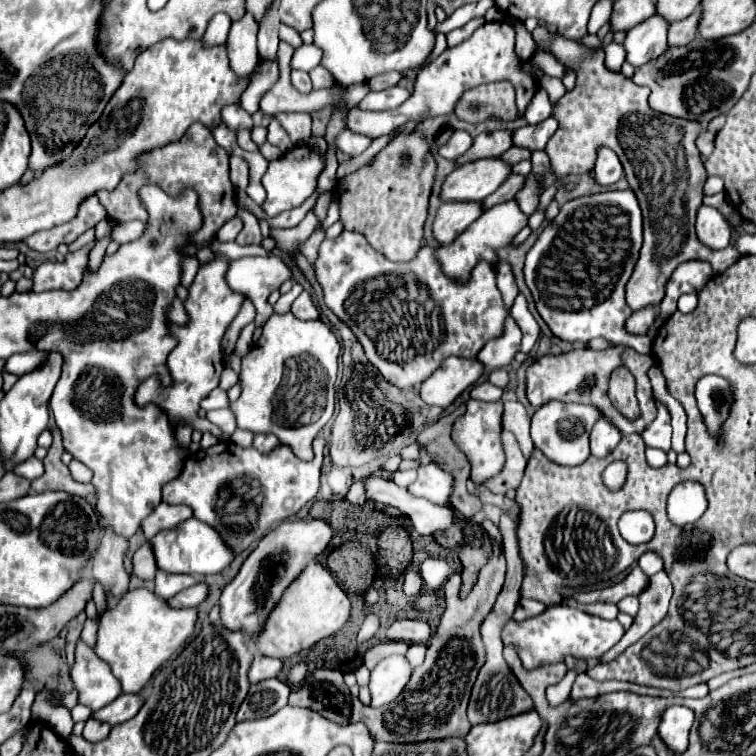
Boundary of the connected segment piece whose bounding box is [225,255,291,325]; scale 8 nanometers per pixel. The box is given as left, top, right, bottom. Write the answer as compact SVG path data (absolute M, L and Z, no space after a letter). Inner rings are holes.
M275 255L243 257L231 261L225 273L227 285L249 297L255 305L255 325L263 325L273 315L273 305L269 305L267 299L287 279L291 279L291 269Z

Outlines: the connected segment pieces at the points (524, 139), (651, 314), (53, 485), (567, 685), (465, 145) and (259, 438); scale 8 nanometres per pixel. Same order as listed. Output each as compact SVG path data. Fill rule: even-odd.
M553 117L537 123L537 125L525 125L521 129L515 129L515 145L527 147L531 151L545 149L547 141L557 131L557 121Z
M647 305L647 307L643 307L643 309L639 309L639 311L635 311L629 319L627 319L627 327L633 331L633 333L649 333L649 329L653 327L651 323L655 321L655 315L657 315L657 311L655 311L655 305Z
M53 429L53 445L49 447L49 453L45 457L45 473L31 483L31 493L41 493L41 491L67 491L75 493L79 497L93 497L95 489L93 483L79 483L71 477L69 467L61 461L61 455L65 453L61 433L59 429Z
M569 669L567 675L561 679L559 685L547 687L547 699L549 699L551 705L557 705L557 703L561 703L561 701L565 701L565 699L569 697L569 693L571 693L571 685L573 685L575 677L577 677L577 669Z
M455 131L455 133L451 135L451 139L449 139L445 145L439 147L437 153L439 153L441 157L445 157L445 159L455 161L455 159L461 157L471 145L473 145L473 139L469 137L469 133L465 133L465 131Z
M267 433L267 435L255 435L253 445L255 445L261 453L271 453L275 447L279 447L279 445L281 445L281 441L279 441L275 435Z

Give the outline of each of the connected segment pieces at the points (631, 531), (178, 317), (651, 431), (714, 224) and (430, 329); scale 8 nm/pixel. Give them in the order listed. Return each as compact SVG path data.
M626 511L619 519L619 533L629 543L647 543L653 537L653 529L653 517L647 511Z
M173 299L173 305L169 305L169 309L167 309L167 319L175 321L175 323L185 323L187 321L187 313L183 309L181 299Z
M655 399L657 407L657 419L647 427L647 433L643 433L643 441L647 447L657 447L663 451L671 449L671 415L664 404Z
M699 207L695 231L699 241L711 249L725 249L731 245L731 227L715 207Z
M341 231L341 235L339 235L337 239L325 239L325 241L321 243L321 247L319 247L319 257L317 257L317 261L315 261L315 275L317 275L317 281L319 281L321 289L323 289L325 305L327 305L343 323L349 325L349 329L355 333L355 337L357 337L359 343L363 345L365 355L367 355L367 359L371 361L371 365L377 367L379 373L385 377L385 381L389 381L389 383L395 385L395 387L415 387L415 385L423 383L423 381L443 363L443 359L447 359L449 355L457 355L457 357L463 357L463 359L475 359L477 353L481 351L481 347L483 347L491 337L497 337L497 335L501 333L501 329L503 329L505 309L503 309L501 291L497 289L497 275L495 275L493 263L489 263L489 261L479 261L479 263L475 265L475 269L471 271L471 277L467 279L467 283L459 283L459 281L455 281L455 279L451 279L451 277L447 277L447 275L443 273L441 263L439 263L437 257L435 257L435 247L431 247L431 245L427 245L427 243L419 249L415 261L411 261L411 263L407 263L407 265L401 265L401 263L391 263L391 261L387 261L387 257L383 257L379 251L375 251L375 249L369 245L369 241L367 241L361 233Z

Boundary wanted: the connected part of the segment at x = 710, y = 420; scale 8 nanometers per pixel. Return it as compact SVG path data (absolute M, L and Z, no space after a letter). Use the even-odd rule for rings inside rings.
M705 375L697 383L695 397L707 431L717 439L723 437L723 423L729 417L733 405L733 391L729 381L717 375Z

